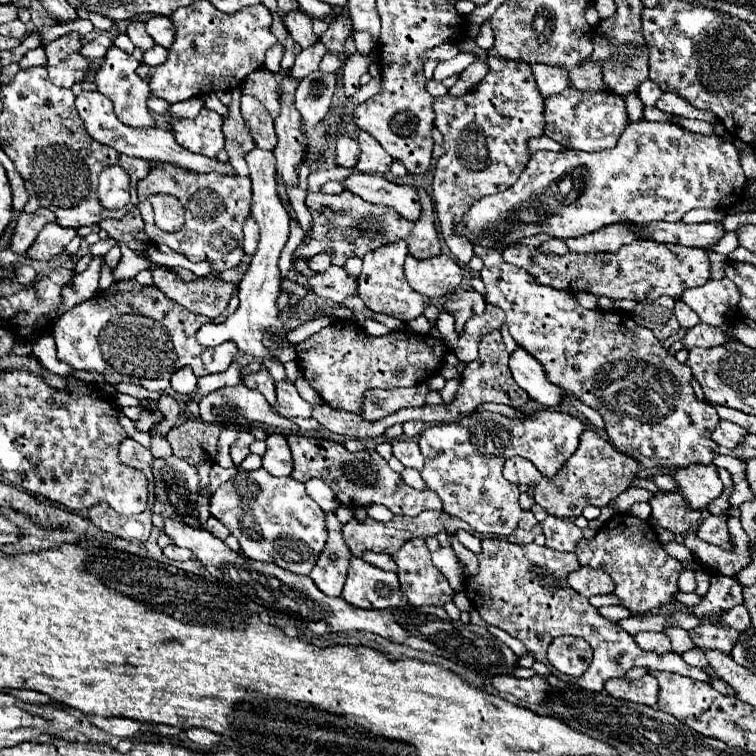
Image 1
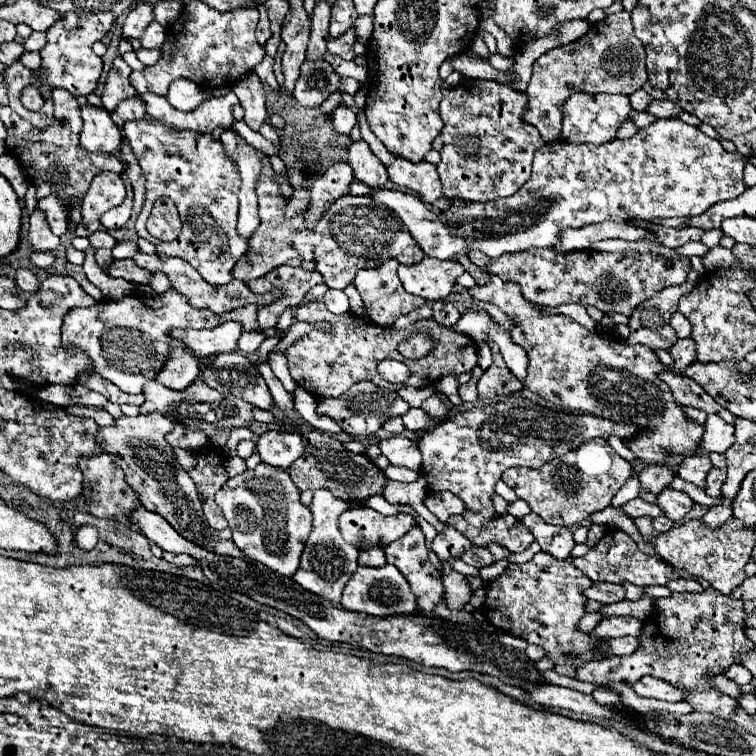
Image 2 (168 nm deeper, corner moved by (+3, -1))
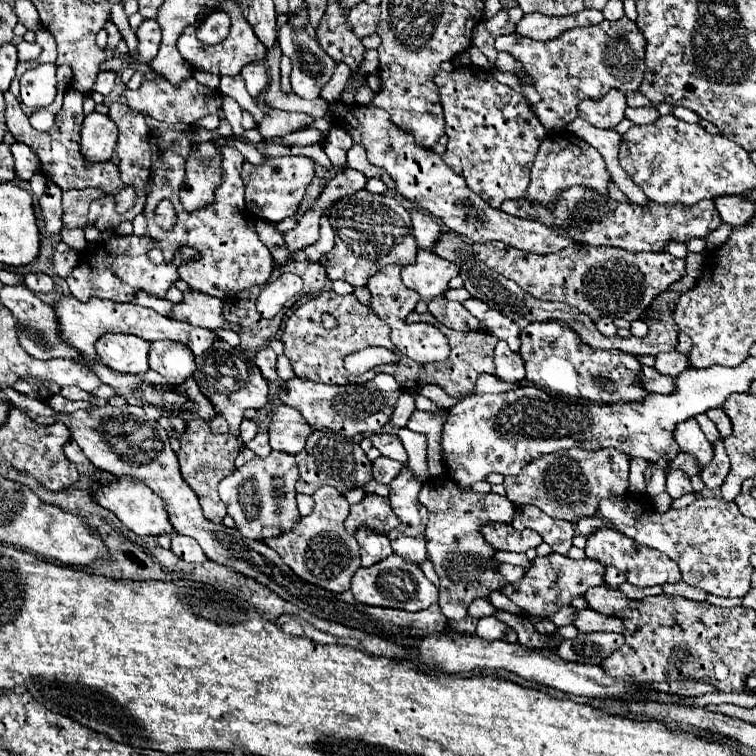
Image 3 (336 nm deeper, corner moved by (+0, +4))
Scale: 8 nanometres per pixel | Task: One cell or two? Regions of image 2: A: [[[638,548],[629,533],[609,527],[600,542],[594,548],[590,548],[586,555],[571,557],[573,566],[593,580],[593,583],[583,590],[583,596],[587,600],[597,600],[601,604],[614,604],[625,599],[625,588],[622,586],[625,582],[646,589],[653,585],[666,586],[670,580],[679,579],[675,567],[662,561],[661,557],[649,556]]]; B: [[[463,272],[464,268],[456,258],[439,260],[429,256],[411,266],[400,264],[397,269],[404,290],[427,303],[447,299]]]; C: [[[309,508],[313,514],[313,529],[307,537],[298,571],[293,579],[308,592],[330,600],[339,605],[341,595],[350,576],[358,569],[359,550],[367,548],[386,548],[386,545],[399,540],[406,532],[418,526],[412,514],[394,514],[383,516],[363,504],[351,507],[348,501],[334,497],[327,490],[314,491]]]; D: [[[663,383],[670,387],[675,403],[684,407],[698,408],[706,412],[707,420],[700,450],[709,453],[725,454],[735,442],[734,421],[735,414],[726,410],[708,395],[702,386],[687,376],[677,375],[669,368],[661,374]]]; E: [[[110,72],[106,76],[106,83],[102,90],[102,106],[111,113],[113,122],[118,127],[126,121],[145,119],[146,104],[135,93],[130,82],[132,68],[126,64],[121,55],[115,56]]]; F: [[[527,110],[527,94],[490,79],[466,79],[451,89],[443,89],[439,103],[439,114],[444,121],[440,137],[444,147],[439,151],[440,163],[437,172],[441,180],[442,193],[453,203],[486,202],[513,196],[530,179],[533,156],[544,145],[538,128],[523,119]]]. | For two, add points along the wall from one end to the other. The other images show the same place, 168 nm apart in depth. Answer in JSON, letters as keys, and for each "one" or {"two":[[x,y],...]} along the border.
{"A":{"two":[[593,582],[610,581],[621,585]]},"B":"one","C":{"two":[[350,507],[338,519],[339,532],[358,551]]},"D":{"two":[[708,415],[714,413],[732,425]]},"E":{"two":[[135,94],[124,99],[113,110],[113,113]]},"F":"one"}

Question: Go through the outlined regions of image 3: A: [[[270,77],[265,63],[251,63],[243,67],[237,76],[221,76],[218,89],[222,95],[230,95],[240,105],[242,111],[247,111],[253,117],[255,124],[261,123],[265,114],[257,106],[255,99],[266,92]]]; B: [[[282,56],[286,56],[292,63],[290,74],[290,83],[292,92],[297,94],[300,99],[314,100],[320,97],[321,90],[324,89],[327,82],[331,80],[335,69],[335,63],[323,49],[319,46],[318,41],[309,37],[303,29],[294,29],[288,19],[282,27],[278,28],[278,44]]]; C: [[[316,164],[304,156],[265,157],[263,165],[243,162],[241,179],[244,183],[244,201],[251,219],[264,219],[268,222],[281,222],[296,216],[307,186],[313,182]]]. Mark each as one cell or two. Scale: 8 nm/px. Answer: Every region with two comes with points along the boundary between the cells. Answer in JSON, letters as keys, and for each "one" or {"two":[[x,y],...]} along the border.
{"A":{"two":[[240,74],[244,81],[245,89],[255,98]]},"B":"one","C":"one"}

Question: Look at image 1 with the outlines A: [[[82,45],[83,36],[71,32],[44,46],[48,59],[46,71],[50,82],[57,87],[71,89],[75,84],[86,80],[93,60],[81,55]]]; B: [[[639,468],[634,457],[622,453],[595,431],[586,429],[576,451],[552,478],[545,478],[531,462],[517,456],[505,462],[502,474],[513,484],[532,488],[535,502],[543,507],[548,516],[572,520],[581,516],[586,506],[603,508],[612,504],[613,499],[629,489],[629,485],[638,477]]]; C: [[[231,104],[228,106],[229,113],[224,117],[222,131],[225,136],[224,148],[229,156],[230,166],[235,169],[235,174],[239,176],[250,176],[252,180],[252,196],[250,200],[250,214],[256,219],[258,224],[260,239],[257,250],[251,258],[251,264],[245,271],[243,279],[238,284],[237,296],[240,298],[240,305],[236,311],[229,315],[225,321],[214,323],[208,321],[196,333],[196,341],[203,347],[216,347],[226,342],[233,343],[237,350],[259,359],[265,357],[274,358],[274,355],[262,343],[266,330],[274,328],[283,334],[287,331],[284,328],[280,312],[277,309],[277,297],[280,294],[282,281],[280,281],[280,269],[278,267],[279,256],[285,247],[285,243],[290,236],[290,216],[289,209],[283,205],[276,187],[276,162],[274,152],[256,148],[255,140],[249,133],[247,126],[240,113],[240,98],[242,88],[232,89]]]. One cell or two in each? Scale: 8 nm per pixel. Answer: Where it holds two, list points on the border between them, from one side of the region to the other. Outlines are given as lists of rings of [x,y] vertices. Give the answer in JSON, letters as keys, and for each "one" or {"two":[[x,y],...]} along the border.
{"A":"one","B":"one","C":{"two":[[256,148],[253,148],[244,157],[250,175]]}}

